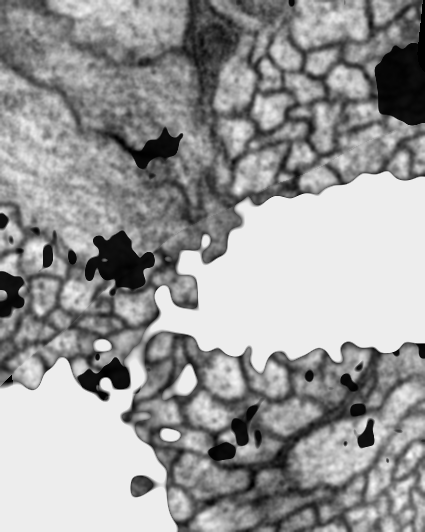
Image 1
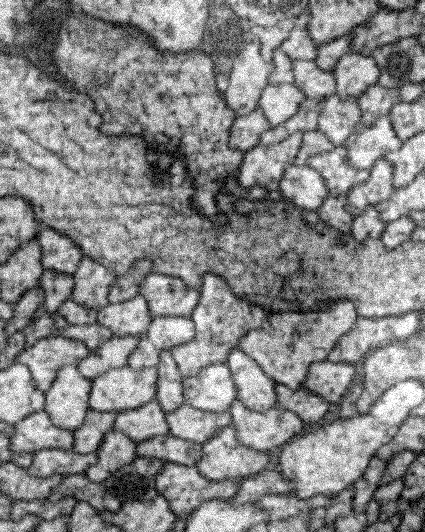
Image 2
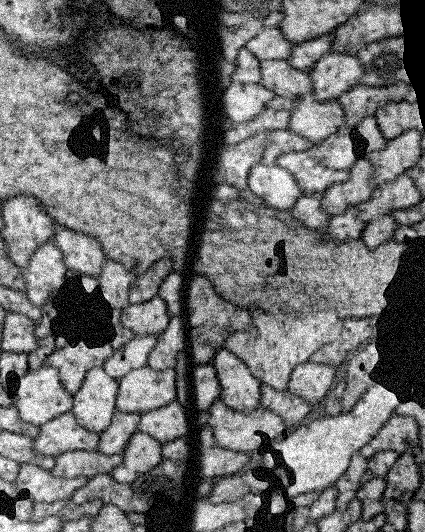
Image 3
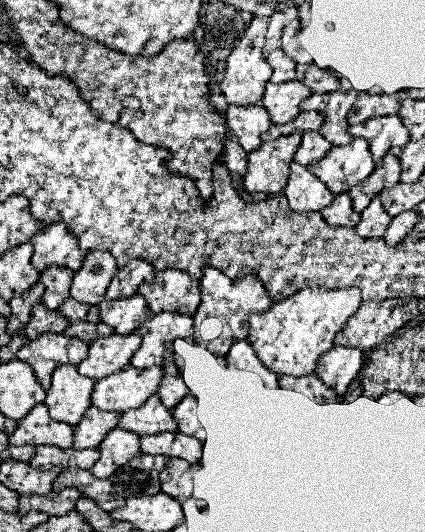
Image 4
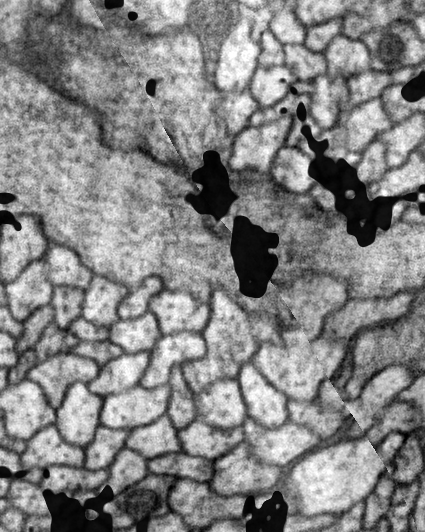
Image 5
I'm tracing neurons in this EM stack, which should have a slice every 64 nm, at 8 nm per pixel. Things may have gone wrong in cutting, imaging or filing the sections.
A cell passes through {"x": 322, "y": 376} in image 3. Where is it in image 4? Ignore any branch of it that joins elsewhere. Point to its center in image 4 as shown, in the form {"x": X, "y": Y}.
{"x": 338, "y": 369}

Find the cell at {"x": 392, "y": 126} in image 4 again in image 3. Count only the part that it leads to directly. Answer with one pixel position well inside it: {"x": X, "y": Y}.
{"x": 341, "y": 150}

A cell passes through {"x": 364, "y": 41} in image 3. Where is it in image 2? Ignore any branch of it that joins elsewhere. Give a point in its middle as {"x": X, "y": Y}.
{"x": 387, "y": 27}

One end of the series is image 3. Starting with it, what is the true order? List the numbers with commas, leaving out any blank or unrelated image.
3, 2, 5, 1, 4

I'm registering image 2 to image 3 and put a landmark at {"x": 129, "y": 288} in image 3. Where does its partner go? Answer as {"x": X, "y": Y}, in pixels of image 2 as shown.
{"x": 108, "y": 287}

